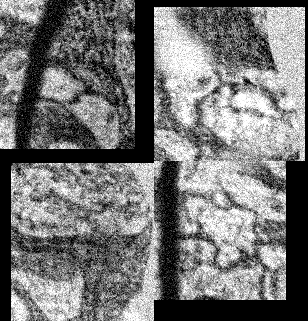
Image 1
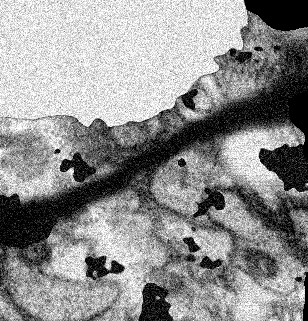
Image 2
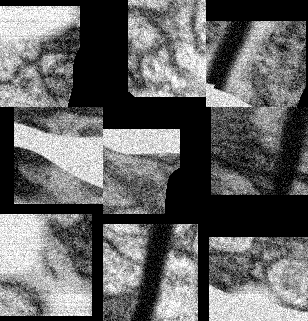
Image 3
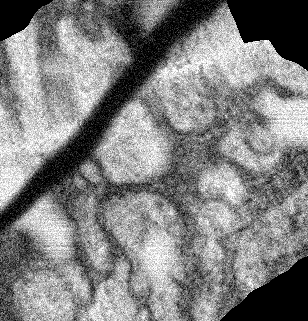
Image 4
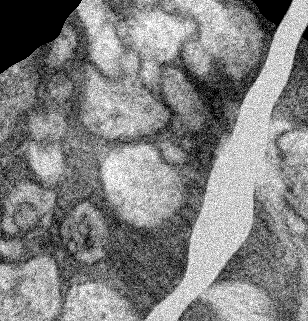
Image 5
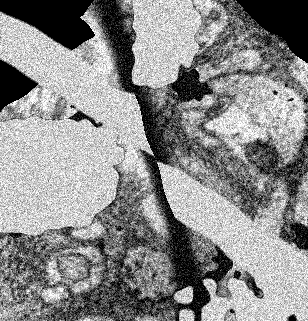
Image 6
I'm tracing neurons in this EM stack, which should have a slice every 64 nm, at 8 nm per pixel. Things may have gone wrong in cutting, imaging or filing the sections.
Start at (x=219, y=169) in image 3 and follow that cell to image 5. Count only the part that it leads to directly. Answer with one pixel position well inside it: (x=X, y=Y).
(x=267, y=182)

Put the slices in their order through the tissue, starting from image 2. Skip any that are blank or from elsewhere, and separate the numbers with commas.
2, 6, 1, 5, 4, 3

